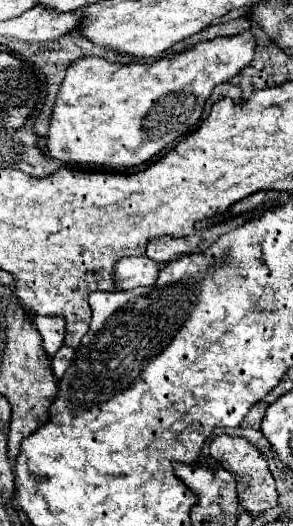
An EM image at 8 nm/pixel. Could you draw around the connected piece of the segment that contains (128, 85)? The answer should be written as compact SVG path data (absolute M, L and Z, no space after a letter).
M244 32L230 38L214 38L210 42L198 42L188 50L160 58L152 64L132 62L132 64L112 64L104 58L88 56L72 62L66 70L64 82L54 100L50 114L50 128L46 136L44 152L52 160L64 164L96 166L96 168L138 168L158 156L162 150L172 146L176 136L186 136L200 120L204 104L214 90L214 86L232 80L242 68L252 62L254 56L254 36Z

